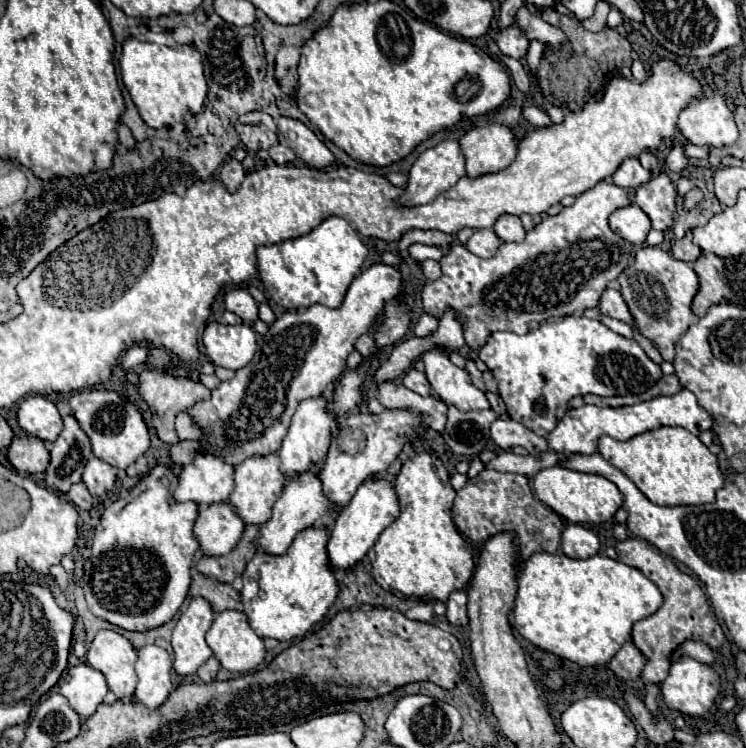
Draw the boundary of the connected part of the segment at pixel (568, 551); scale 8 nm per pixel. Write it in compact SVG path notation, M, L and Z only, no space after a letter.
M568 524L562 532L562 552L568 558L590 558L598 552L600 542L592 530L580 524Z

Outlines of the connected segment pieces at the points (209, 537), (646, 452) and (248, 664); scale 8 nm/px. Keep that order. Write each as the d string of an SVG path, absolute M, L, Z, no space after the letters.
M228 502L204 506L198 510L194 536L204 556L224 556L236 548L244 532L244 522L232 514Z
M660 426L626 442L602 436L598 440L598 452L622 470L638 486L638 490L658 506L706 504L712 502L716 490L724 486L718 458L698 440L698 436L680 426Z
M226 610L214 616L206 642L220 666L228 672L250 672L266 656L264 640L254 634L244 612Z

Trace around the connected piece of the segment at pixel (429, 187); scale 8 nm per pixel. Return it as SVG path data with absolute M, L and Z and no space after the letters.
M444 140L434 148L428 148L426 152L422 152L416 162L412 164L410 172L408 172L408 182L404 186L402 196L396 200L400 206L420 206L420 204L428 204L432 202L436 196L440 196L442 192L450 190L452 186L456 186L456 182L464 176L464 156L460 154L460 144L452 142L452 140Z

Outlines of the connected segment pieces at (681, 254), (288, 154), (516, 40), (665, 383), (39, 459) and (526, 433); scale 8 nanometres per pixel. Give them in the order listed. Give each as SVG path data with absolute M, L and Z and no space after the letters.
M688 230L688 234L686 234L682 240L676 240L676 242L674 242L672 254L674 254L676 260L688 262L688 264L692 264L692 262L700 256L700 248L692 242L692 232L690 232L690 230Z
M276 144L268 150L270 158L276 162L276 164L292 164L296 160L296 154L286 146L286 144Z
M512 24L512 26L504 28L504 30L498 34L496 44L498 44L498 48L500 48L500 52L502 52L504 56L514 58L514 60L522 60L522 58L526 56L526 52L528 52L528 44L530 44L530 42L528 42L526 34L524 34L516 24Z
M674 374L672 376L662 376L660 382L654 388L650 388L648 392L644 392L640 396L640 400L652 400L656 396L672 396L672 394L676 394L680 390L682 390L682 386L680 386L680 382L678 382L678 378Z
M36 436L14 438L6 456L18 472L28 472L28 474L42 474L50 462L50 452L46 448L46 442Z
M512 418L496 420L490 428L490 434L502 450L510 450L514 446L524 446L530 454L540 454L548 450L548 446L544 446L544 438L532 434L532 430Z

